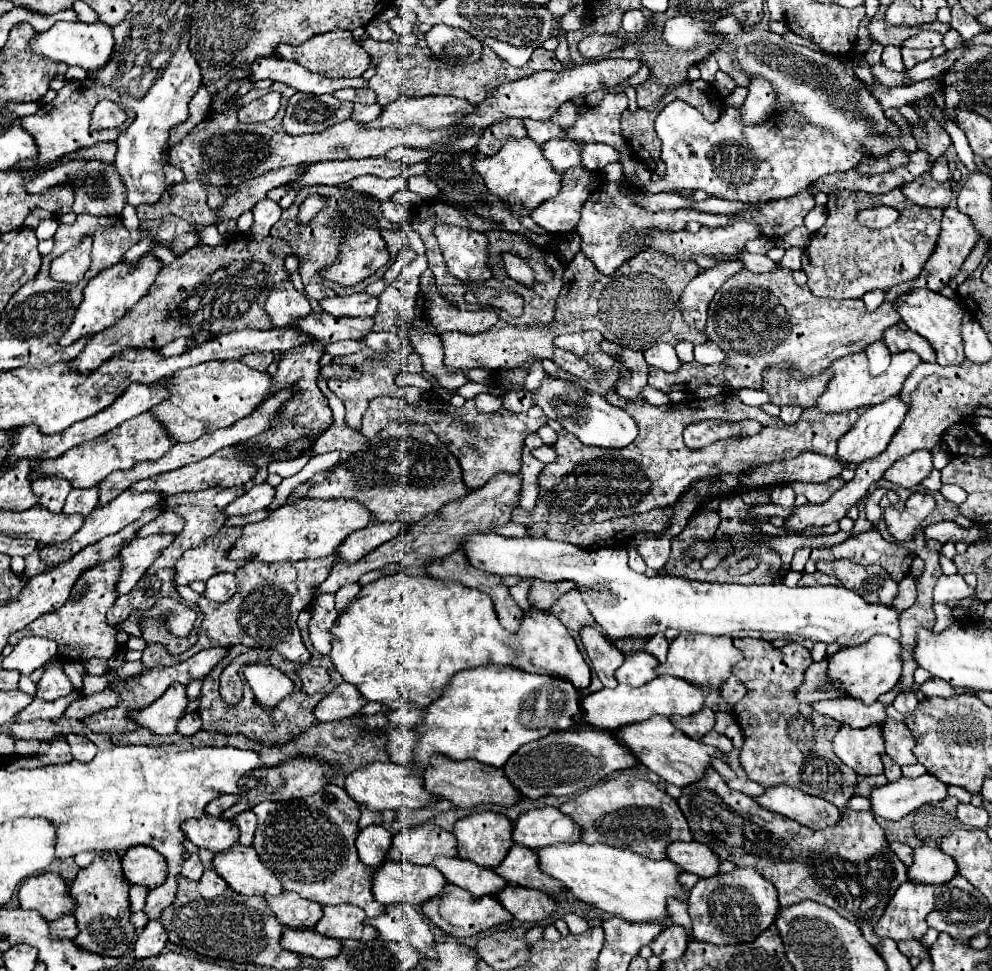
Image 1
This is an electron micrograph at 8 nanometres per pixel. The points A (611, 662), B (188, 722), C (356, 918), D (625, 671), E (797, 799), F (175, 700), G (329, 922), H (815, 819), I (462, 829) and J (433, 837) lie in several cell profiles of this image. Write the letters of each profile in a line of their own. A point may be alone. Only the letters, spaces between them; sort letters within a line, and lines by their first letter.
A
B
C G
D
E H
F
I
J

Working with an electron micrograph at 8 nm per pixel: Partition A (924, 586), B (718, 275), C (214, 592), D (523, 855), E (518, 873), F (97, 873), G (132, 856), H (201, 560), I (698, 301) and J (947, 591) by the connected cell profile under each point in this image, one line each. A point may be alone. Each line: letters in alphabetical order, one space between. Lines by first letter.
A
B I
C
D E
F
G
H
J

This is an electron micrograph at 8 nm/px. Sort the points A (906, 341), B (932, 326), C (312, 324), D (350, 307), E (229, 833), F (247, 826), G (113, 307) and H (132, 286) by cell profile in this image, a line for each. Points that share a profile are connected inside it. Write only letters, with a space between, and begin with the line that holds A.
A
B
C
D
E
F
G H

